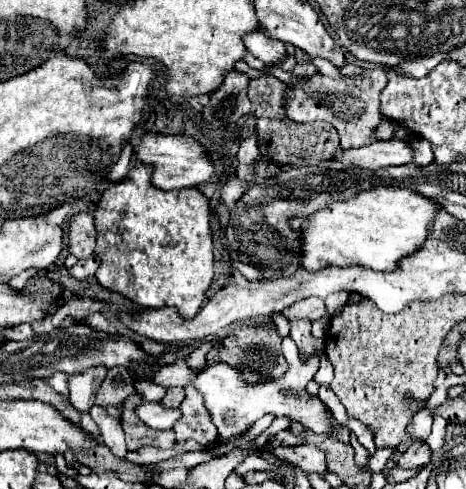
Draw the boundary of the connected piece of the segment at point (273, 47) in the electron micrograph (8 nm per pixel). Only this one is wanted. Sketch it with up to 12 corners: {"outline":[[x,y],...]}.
{"outline":[[265,32],[243,38],[247,50],[263,64],[287,56],[285,44]]}

